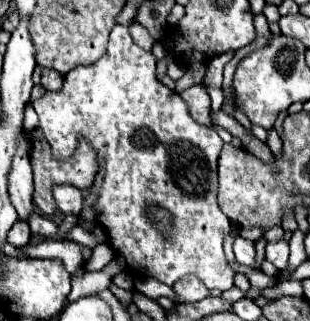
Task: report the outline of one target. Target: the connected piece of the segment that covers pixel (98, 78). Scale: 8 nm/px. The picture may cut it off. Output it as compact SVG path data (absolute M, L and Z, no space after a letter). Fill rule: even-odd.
M133 19L125 26L117 24L111 30L107 52L93 66L79 66L67 72L59 92L45 92L45 96L35 100L31 106L39 116L39 126L55 156L69 158L77 148L77 136L85 136L97 154L107 158L95 214L97 222L109 234L117 256L125 258L129 272L155 278L167 286L173 286L187 274L195 274L209 290L225 292L235 286L235 270L231 270L227 264L223 250L223 242L231 232L231 224L217 204L217 160L223 140L215 126L193 122L193 130L187 130L187 126L191 126L187 124L187 118L191 122L189 106L179 94L155 78L155 56L151 51L139 48L129 34L129 26L135 22ZM151 206L163 208L171 214L171 224L167 226L169 232L159 230L149 212Z

